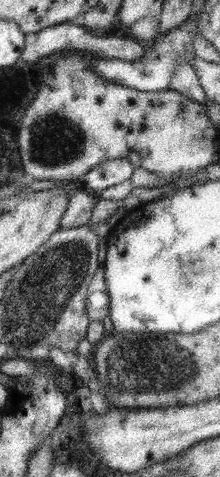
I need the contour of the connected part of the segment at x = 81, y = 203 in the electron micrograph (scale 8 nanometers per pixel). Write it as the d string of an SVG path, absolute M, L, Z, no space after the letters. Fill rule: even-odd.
M77 186L69 197L65 214L61 216L60 228L81 228L81 226L89 225L91 212L98 199L98 194Z

